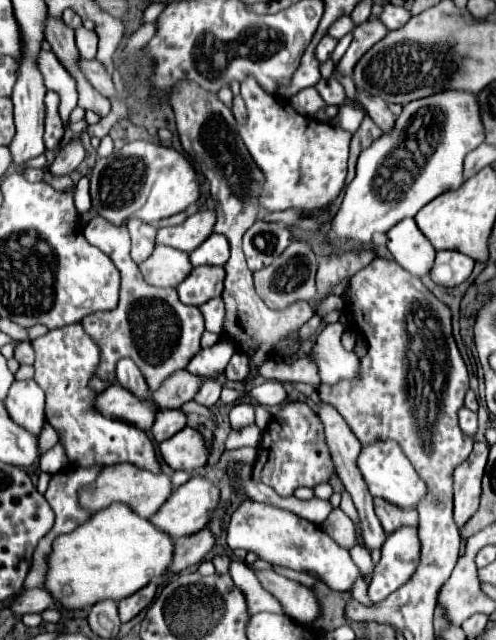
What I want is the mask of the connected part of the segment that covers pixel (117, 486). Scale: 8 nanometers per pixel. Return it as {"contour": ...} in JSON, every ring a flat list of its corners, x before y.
{"contour":[[122,463,122,465,110,465,104,467,104,471,98,475,98,479,92,485,86,485,78,491,82,507,96,513,100,509,106,509,112,503,126,503,130,505,138,515,152,517,172,495,172,477,168,473,150,473,146,469,138,469,136,465]]}

